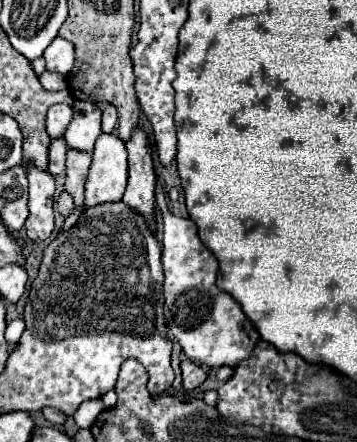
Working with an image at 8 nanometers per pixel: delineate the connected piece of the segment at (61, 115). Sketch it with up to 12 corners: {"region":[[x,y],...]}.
{"region":[[55,104],[47,110],[47,134],[63,136],[73,108]]}

